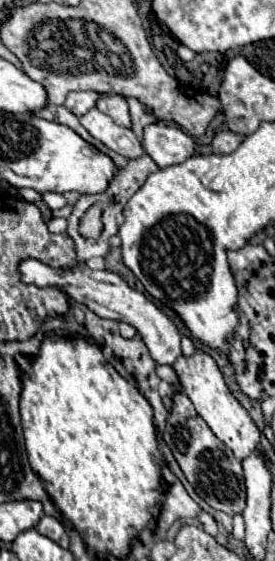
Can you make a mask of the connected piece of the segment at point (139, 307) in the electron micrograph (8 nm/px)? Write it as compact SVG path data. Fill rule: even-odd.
M37 259L19 261L17 271L19 271L23 283L37 285L37 287L55 287L55 289L67 293L77 303L87 305L99 317L113 319L113 321L127 323L127 325L135 327L137 333L141 335L141 339L145 341L151 357L155 359L155 363L173 365L173 361L181 355L181 333L179 333L177 325L173 323L173 319L167 313L163 313L145 293L137 291L135 287L129 287L121 275L107 271L107 269L91 271L81 261L77 261L75 267L55 269L55 267L43 263L43 261L37 261Z

